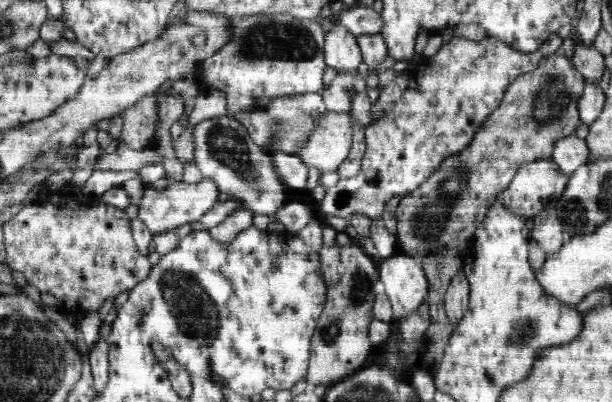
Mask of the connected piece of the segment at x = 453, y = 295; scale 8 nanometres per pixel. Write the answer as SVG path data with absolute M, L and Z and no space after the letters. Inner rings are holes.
M463 270L458 271L448 286L448 291L444 296L444 306L448 322L454 327L464 317L469 309L470 286L468 278Z

